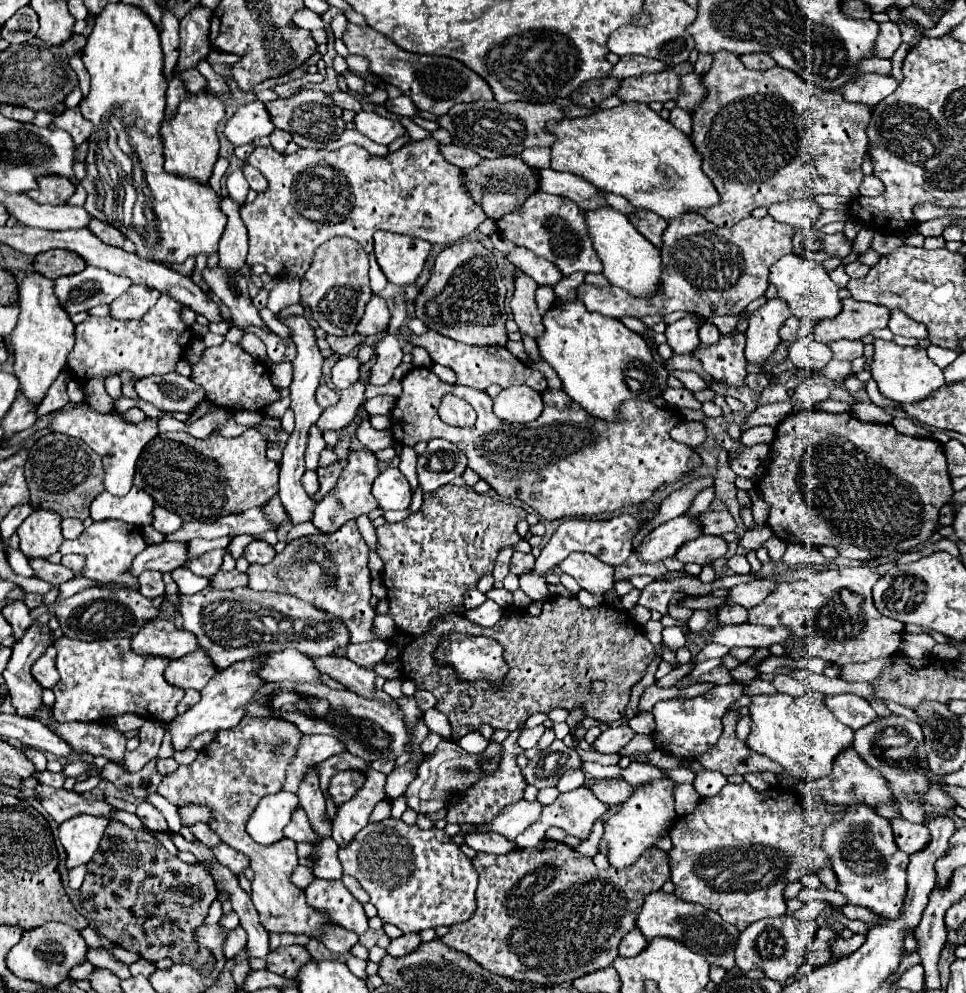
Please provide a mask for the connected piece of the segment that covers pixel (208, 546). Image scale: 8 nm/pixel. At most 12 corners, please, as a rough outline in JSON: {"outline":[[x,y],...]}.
{"outline":[[224,536],[189,541],[184,567],[193,559],[213,549],[224,549],[231,538]]}

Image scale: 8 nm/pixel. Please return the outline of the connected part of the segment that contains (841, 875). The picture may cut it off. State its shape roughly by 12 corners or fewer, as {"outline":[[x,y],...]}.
{"outline":[[869,804],[821,848],[847,904],[897,918],[909,856]]}

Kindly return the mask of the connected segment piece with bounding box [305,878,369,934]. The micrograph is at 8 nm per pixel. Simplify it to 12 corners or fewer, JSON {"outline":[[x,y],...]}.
{"outline":[[315,878],[305,888],[329,922],[367,932],[367,916],[341,880]]}

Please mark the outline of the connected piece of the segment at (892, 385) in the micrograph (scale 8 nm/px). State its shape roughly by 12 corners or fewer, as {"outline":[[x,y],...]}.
{"outline":[[873,340],[883,396],[919,402],[945,384],[925,348]]}

